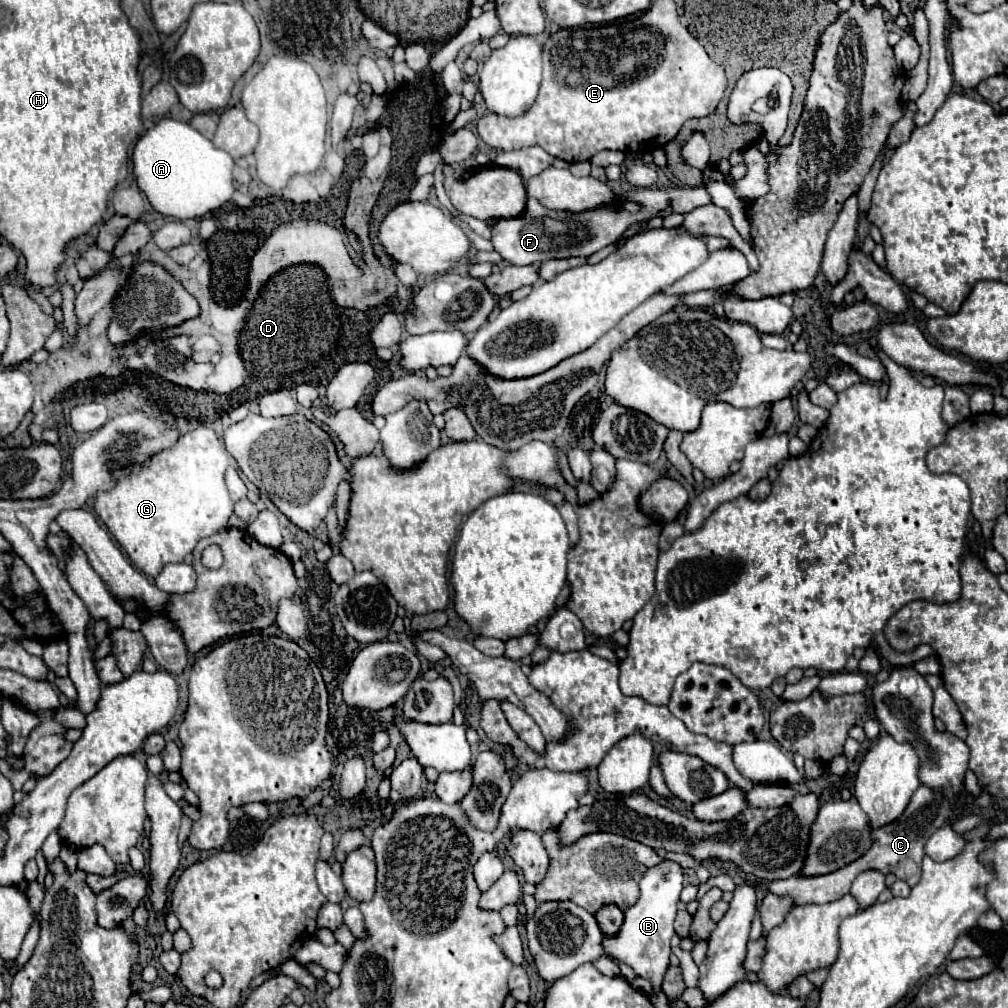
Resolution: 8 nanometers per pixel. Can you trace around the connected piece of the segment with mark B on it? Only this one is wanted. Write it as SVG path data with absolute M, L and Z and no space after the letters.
M664 859L660 865L648 869L640 879L640 899L624 911L624 925L616 937L602 937L602 947L608 959L630 965L638 977L650 979L654 991L660 991L664 973L670 959L670 939L674 935L674 917L680 903L680 891L684 881L684 869Z

